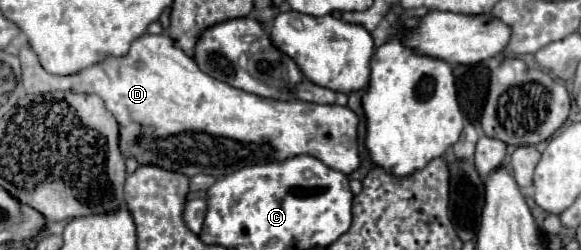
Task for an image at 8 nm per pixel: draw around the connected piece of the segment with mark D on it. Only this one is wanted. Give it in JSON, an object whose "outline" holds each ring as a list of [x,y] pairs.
{"outline":[[[149,35],[135,39],[129,53],[125,57],[109,57],[95,67],[83,69],[79,75],[59,77],[47,75],[35,53],[29,45],[23,45],[19,51],[21,69],[23,69],[23,87],[31,95],[45,95],[53,91],[73,91],[99,95],[107,107],[107,111],[117,119],[119,125],[119,149],[121,155],[133,157],[137,165],[157,165],[167,171],[183,173],[187,177],[195,177],[199,173],[223,177],[231,171],[239,171],[239,167],[271,163],[279,159],[289,159],[295,155],[311,155],[321,159],[327,167],[349,175],[359,167],[357,153],[357,115],[341,105],[317,105],[305,103],[299,99],[267,99],[243,89],[235,89],[223,81],[217,81],[203,73],[195,61],[185,55],[169,35]]]}

